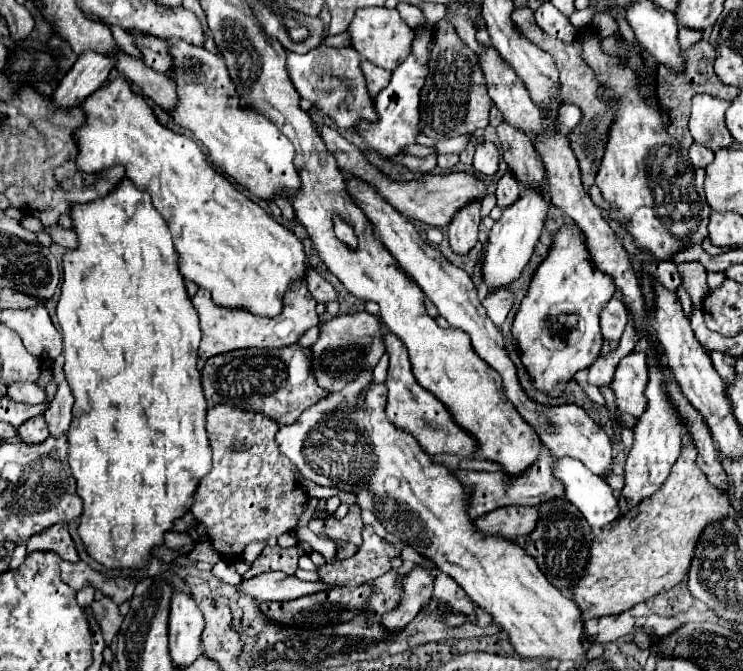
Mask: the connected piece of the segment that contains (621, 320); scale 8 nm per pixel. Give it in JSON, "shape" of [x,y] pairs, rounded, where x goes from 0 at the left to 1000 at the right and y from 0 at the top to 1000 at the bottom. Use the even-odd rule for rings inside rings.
{"shape":[[[824,444],[810,468],[808,468],[808,486],[810,486],[810,498],[816,507],[834,507],[837,495],[843,489],[843,480],[848,477],[848,468],[843,462],[843,456],[837,456],[834,447]]]}

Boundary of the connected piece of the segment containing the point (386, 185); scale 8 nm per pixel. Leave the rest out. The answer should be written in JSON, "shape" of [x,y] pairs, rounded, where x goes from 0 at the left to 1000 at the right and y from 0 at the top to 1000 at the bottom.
{"shape":[[[431,191],[428,194],[433,209],[439,212],[439,221],[450,230],[455,247],[460,253],[476,253],[476,259],[487,268],[493,268],[501,280],[509,283],[509,289],[525,301],[544,325],[552,325],[552,328],[565,328],[565,331],[573,331],[579,337],[590,337],[590,340],[598,340],[608,322],[614,319],[614,313],[619,313],[622,307],[627,307],[630,301],[635,298],[649,298],[651,289],[654,289],[654,277],[646,274],[641,268],[641,262],[635,259],[616,259],[616,256],[606,256],[606,259],[571,259],[565,265],[555,265],[555,268],[528,268],[525,262],[520,262],[517,256],[511,256],[509,250],[503,250],[495,238],[485,235],[487,227],[466,212],[450,191]]]}

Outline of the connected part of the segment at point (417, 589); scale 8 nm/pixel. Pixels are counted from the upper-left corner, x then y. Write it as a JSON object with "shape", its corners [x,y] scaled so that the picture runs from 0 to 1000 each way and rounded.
{"shape":[[[560,841],[552,849],[552,855],[546,855],[544,861],[544,885],[541,885],[536,906],[517,915],[511,927],[522,939],[541,939],[568,909],[568,903],[581,891],[584,864],[587,858],[581,846],[571,841]]]}

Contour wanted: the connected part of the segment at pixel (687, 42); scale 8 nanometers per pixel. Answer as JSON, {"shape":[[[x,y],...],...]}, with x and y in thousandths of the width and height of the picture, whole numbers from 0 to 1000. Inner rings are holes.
{"shape":[[[915,39],[915,48],[913,48],[913,60],[915,60],[915,75],[926,75],[934,63],[939,63],[945,57],[945,48],[939,45],[929,45],[923,39]]]}

